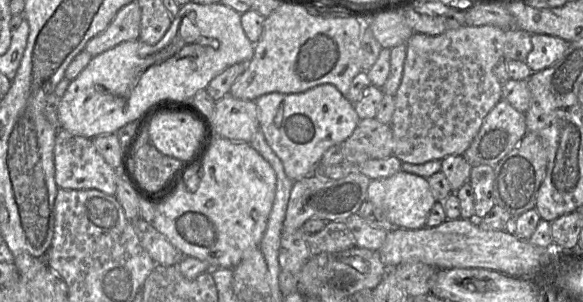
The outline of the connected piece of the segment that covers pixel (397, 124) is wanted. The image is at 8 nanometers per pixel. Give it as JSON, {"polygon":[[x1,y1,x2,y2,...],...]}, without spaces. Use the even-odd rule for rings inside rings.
{"polygon":[[463,25,436,36,414,33,409,38,390,123,394,156,404,163,423,164,464,154,483,119,502,99,494,67,503,58,504,43,505,30,493,25]]}

